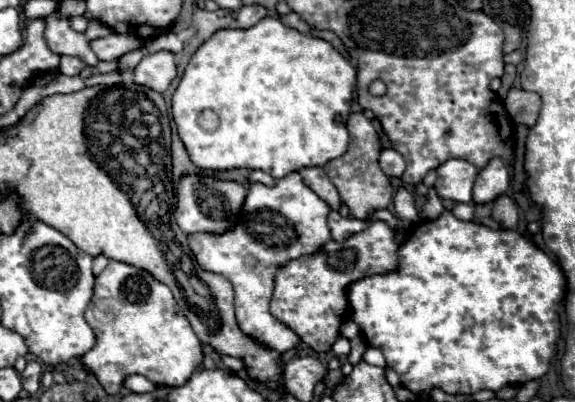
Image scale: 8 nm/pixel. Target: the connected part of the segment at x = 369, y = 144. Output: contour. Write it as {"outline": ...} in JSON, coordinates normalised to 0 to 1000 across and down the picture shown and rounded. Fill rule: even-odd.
{"outline":[[[612,281],[602,316],[609,326],[605,376],[588,396],[570,400],[563,410],[563,420],[567,420],[567,430],[574,440],[574,450],[581,455],[581,465],[588,470],[595,505],[605,510],[609,530],[619,545],[637,550],[637,545],[643,545],[650,535],[650,525],[671,520],[682,505],[685,470],[678,460],[678,445],[668,435],[668,425],[657,410],[657,386],[664,376],[664,361],[661,361],[657,331],[647,316],[647,306],[630,281]]]}

